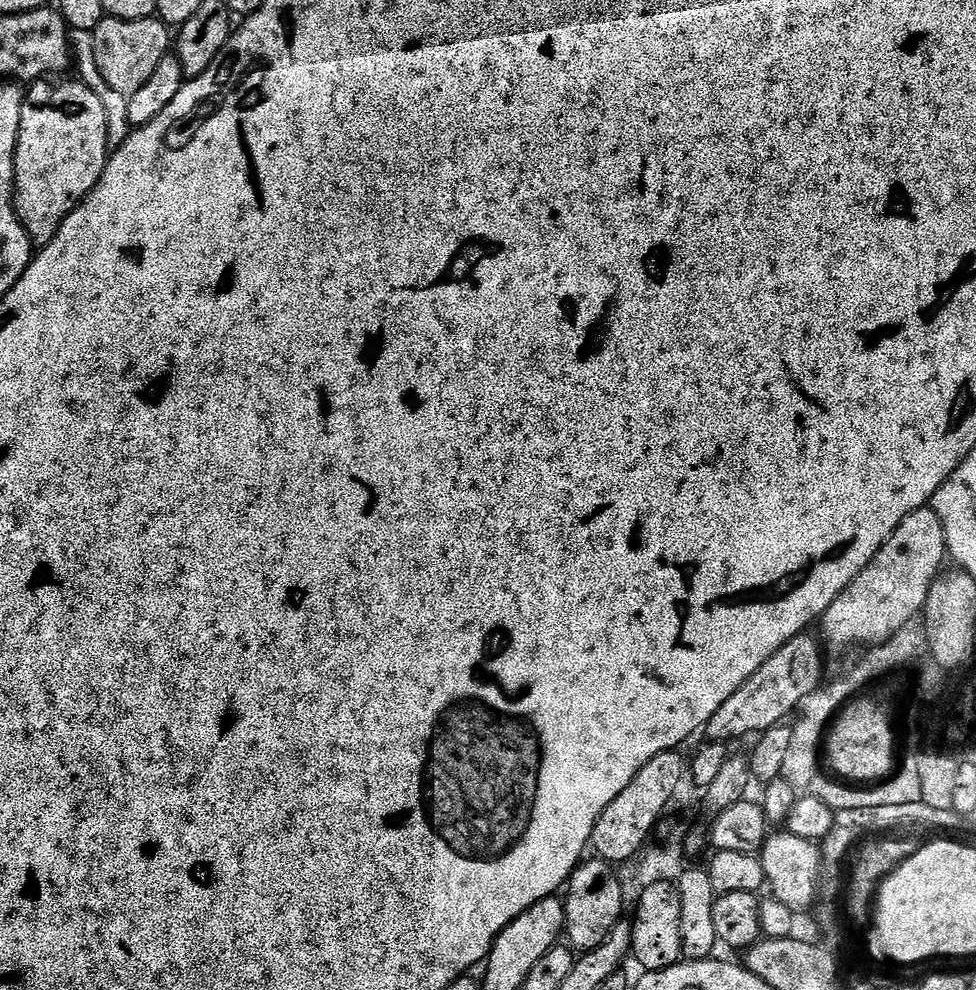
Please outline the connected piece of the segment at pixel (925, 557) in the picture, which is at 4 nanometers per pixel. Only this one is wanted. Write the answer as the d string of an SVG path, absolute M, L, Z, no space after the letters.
M932 507L919 508L914 510L914 514L902 518L898 530L890 534L882 550L874 554L866 570L862 570L862 574L858 574L858 578L854 578L854 582L850 582L850 586L846 586L846 590L842 590L842 594L838 594L838 598L834 598L832 605L825 610L818 624L818 628L824 631L823 643L827 647L829 644L836 652L856 648L859 644L875 646L886 643L898 630L923 613L930 586L945 567L944 560L946 561L946 538L942 530L942 522Z

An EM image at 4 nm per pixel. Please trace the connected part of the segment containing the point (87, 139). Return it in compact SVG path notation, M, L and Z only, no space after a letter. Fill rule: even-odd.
M76 78L64 80L61 84L48 83L52 82L36 82L27 89L14 158L16 180L12 184L12 206L16 209L16 217L36 246L49 244L54 234L58 234L64 219L89 196L92 187L100 181L110 155L105 109L98 100L98 95Z

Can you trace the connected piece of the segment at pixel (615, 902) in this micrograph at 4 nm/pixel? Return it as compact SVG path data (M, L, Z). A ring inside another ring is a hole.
M585 858L576 865L568 878L568 896L563 897L566 940L577 953L583 954L602 946L610 930L614 930L616 923L625 915L624 888L620 885L616 872L617 869L605 860Z

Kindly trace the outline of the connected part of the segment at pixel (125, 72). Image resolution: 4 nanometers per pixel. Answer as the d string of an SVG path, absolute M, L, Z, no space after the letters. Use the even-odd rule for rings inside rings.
M105 18L92 36L94 57L97 58L98 70L102 77L111 89L127 97L142 90L142 86L146 86L158 62L162 62L162 58L170 52L170 28L159 18L138 22L122 22Z

